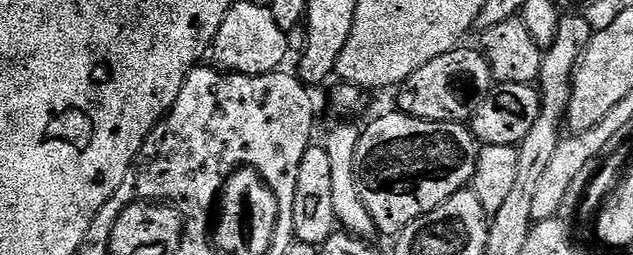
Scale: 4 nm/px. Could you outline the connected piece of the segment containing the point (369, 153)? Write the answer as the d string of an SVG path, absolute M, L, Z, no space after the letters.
M393 110L389 116L380 116L360 133L356 152L355 177L361 198L373 216L377 233L399 237L406 226L430 214L454 194L465 191L476 179L476 163L480 148L464 122L434 122L406 116Z

